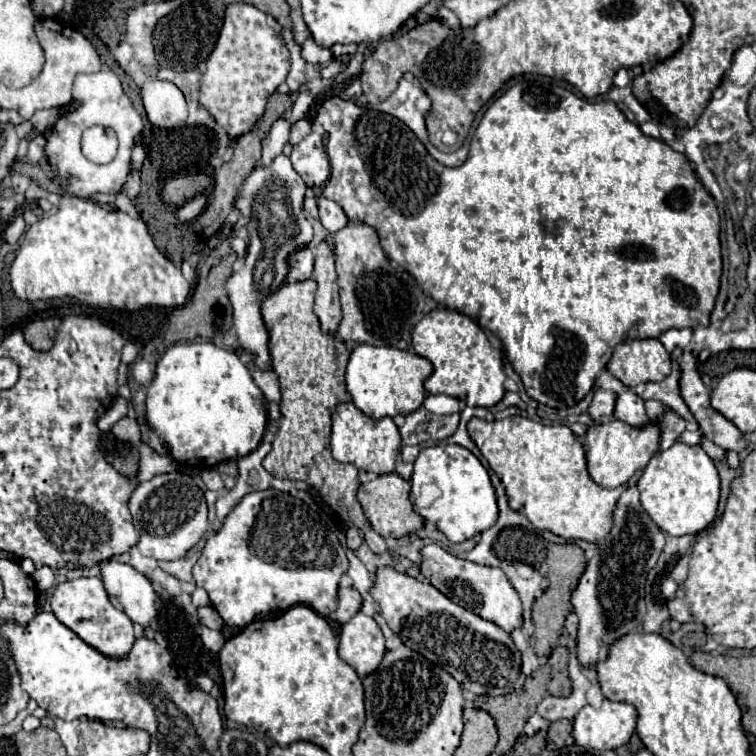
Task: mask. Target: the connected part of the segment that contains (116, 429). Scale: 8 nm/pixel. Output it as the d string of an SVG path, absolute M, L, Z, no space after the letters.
M122 417L118 423L114 423L112 425L112 433L120 441L126 441L126 443L132 443L132 445L136 445L140 441L138 423L136 423L136 419L130 419L130 417Z

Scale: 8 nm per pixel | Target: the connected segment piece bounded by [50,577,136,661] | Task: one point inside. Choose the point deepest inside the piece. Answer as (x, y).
(83, 605)

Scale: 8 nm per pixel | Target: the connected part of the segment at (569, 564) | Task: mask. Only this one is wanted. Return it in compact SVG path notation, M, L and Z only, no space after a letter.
M550 543L546 547L546 559L544 559L544 573L548 579L548 589L544 591L544 595L540 599L534 601L532 605L532 621L534 621L534 649L536 653L542 657L548 657L550 651L558 645L558 637L562 635L564 629L564 619L570 613L572 605L570 605L570 593L576 589L578 585L578 577L580 573L586 569L586 557L584 551L574 545L574 543L566 543L566 545L556 545Z

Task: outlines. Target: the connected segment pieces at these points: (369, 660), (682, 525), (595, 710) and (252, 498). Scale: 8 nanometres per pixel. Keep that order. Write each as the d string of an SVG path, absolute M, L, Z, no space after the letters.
M362 611L342 627L338 653L362 679L380 665L384 651L384 635L380 627Z
M674 443L668 451L656 453L650 463L646 465L644 475L638 479L636 483L638 491L640 491L640 503L644 507L644 511L650 515L650 519L668 535L680 537L680 535L690 535L690 533L700 533L704 531L712 519L716 517L716 509L718 509L718 499L720 499L720 479L718 479L718 471L714 467L714 461L702 451L700 445L684 445L684 443Z
M604 699L600 707L586 705L574 717L572 737L584 749L618 749L636 729L636 709Z
M266 489L242 497L226 515L220 531L206 545L192 569L194 583L208 591L212 607L228 627L246 627L256 617L306 605L322 617L336 611L340 577L348 559L338 537L308 515L302 499Z

